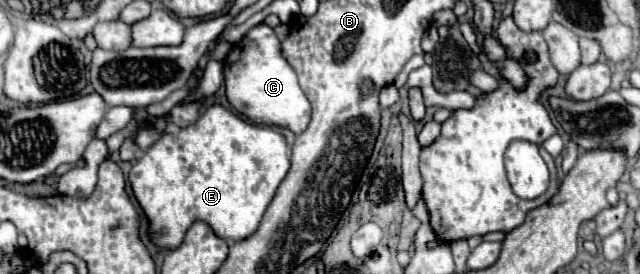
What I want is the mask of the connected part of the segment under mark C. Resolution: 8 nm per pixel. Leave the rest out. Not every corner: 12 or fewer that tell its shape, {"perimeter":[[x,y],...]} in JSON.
{"perimeter":[[253,27],[225,57],[227,99],[303,133],[311,105],[281,41]]}

